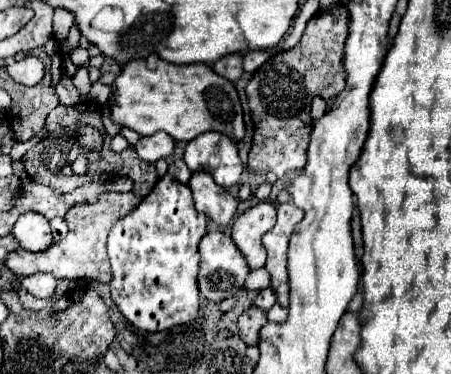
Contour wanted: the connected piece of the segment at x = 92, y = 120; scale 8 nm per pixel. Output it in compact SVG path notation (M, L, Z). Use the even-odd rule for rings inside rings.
M81 102L77 106L59 104L47 116L47 124L45 124L47 132L45 132L45 136L31 150L27 150L25 156L23 156L23 164L25 164L27 174L29 174L29 178L33 182L51 186L53 190L59 190L59 192L73 192L75 188L83 186L89 180L89 174L75 174L71 170L71 162L75 160L75 156L85 152L85 148L77 140L77 134L79 134L81 126L91 126L91 128L99 130L105 136L105 128L103 128L103 122L101 122L101 112L99 112L95 102Z

